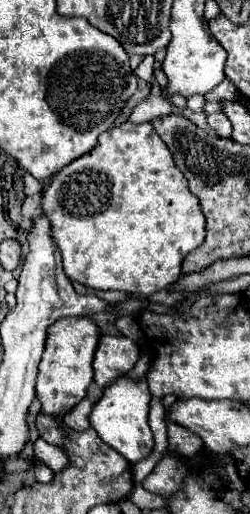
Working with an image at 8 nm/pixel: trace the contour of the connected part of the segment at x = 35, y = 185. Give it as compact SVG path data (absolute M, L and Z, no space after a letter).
M24 173L24 193L26 193L26 197L30 197L34 193L42 193L42 187L44 187L44 181L32 177L30 173Z

